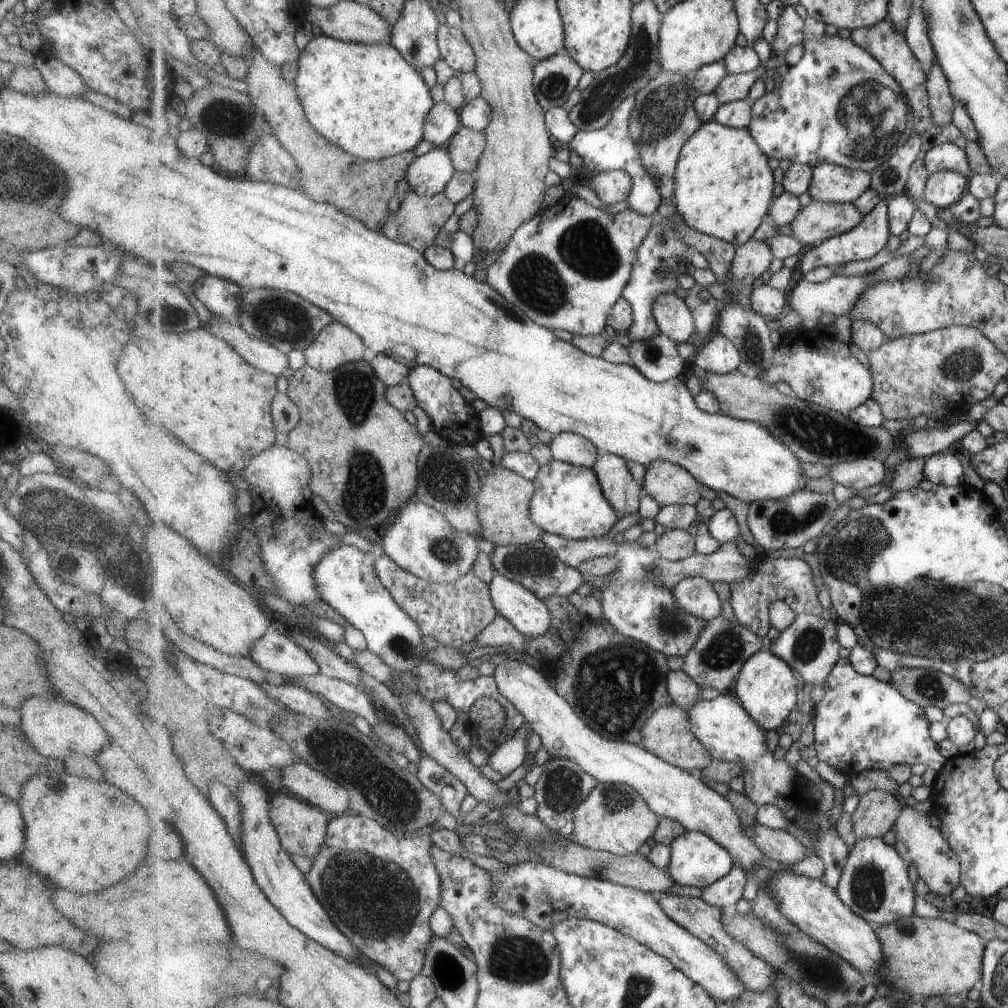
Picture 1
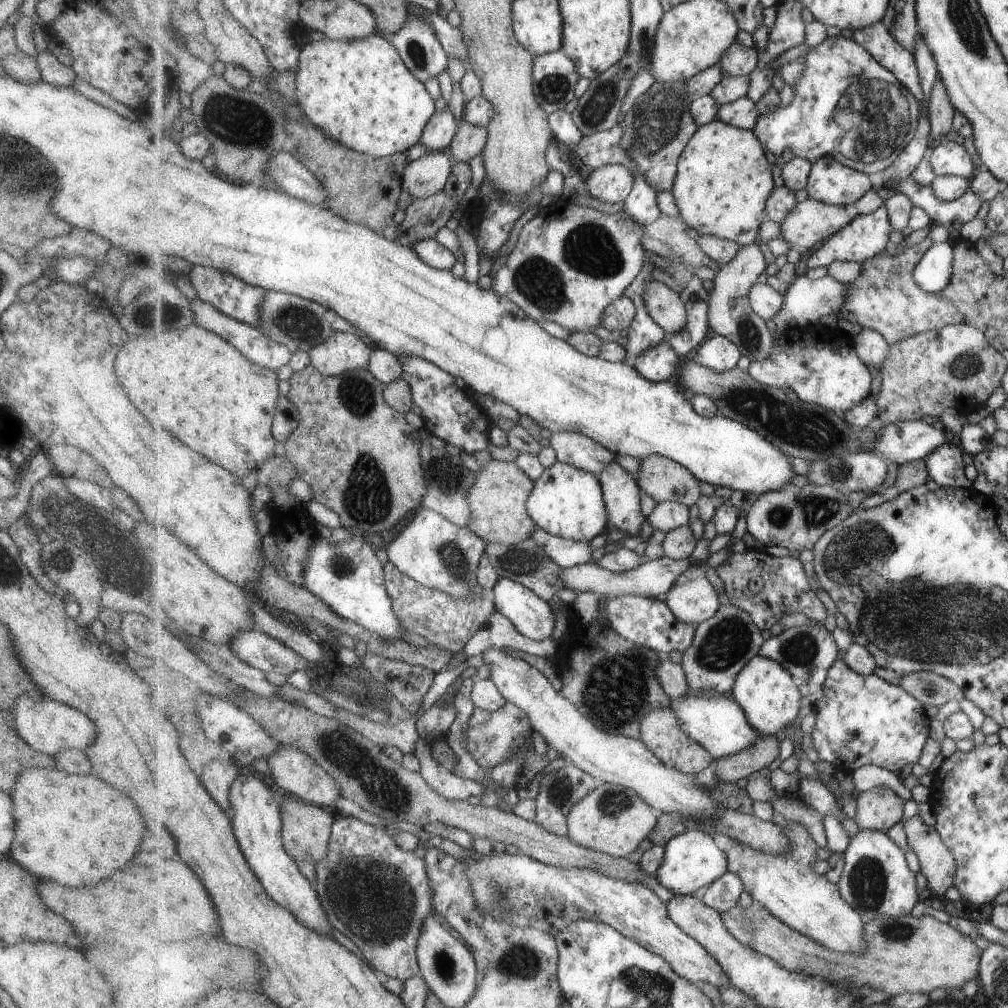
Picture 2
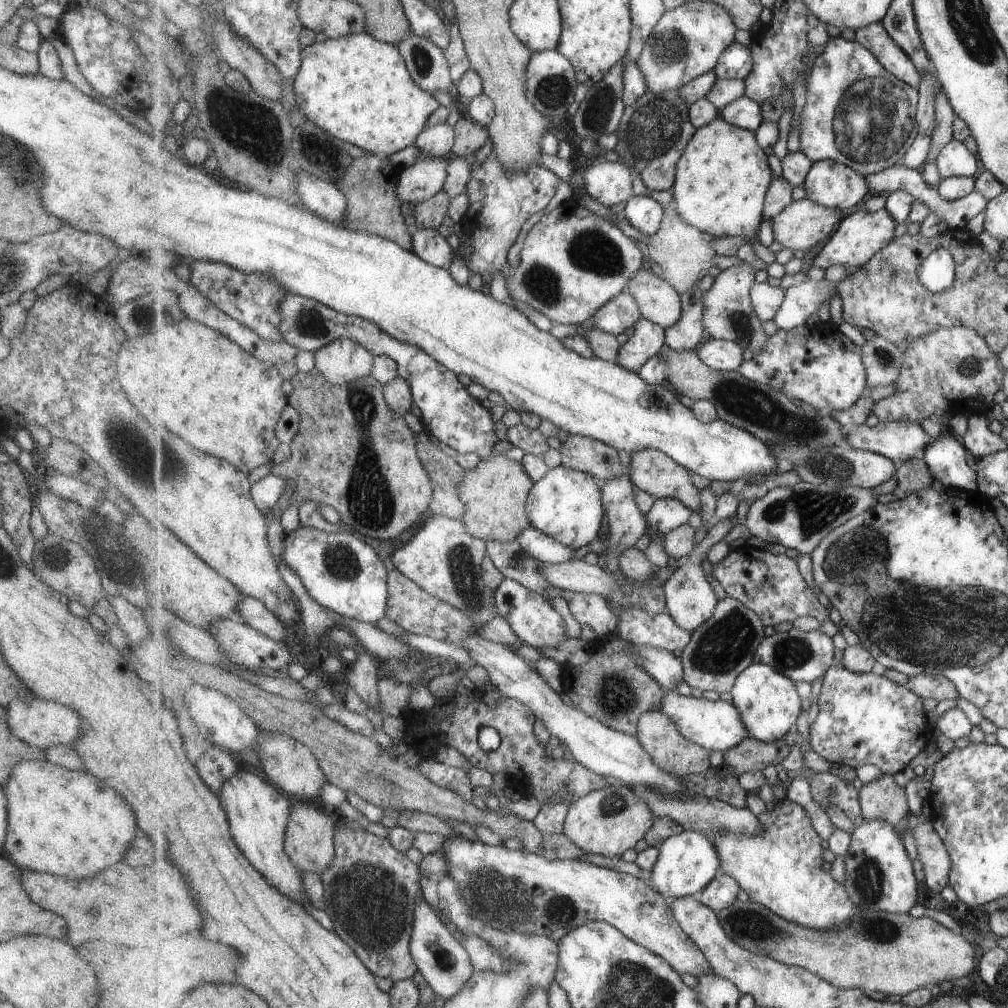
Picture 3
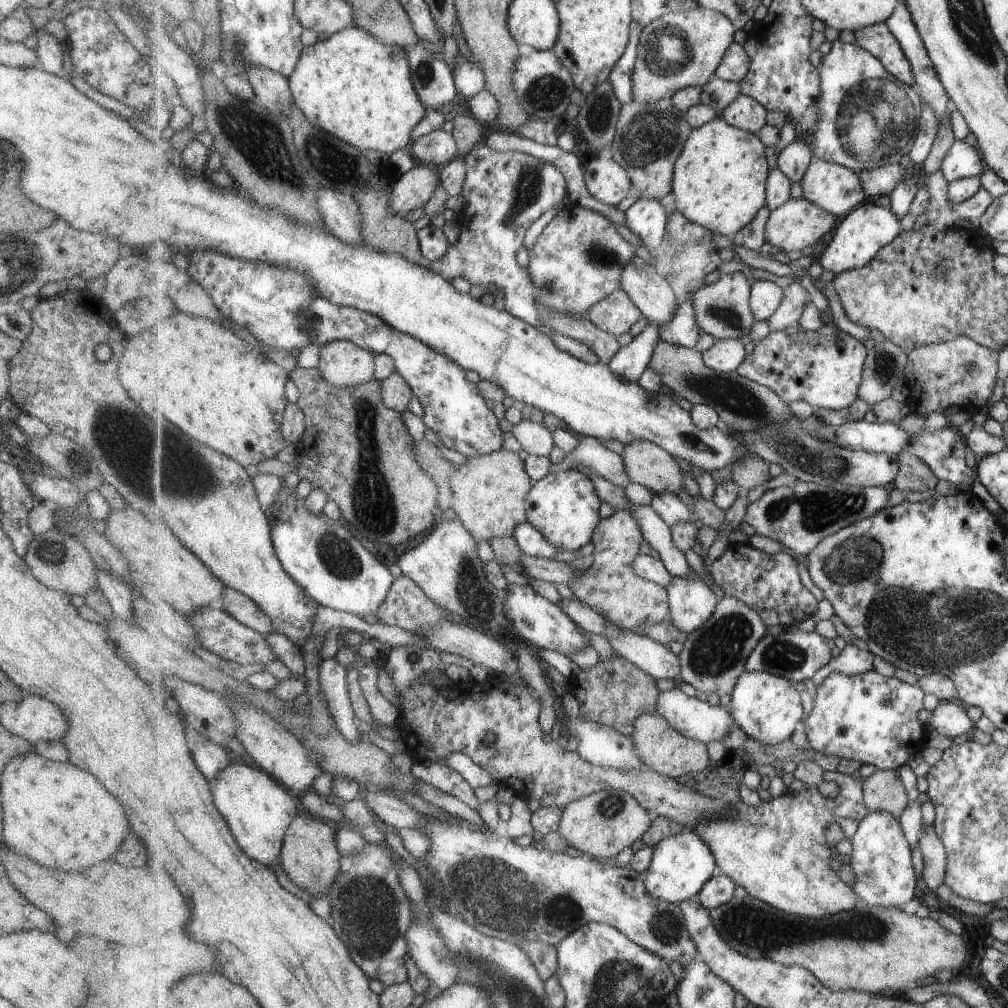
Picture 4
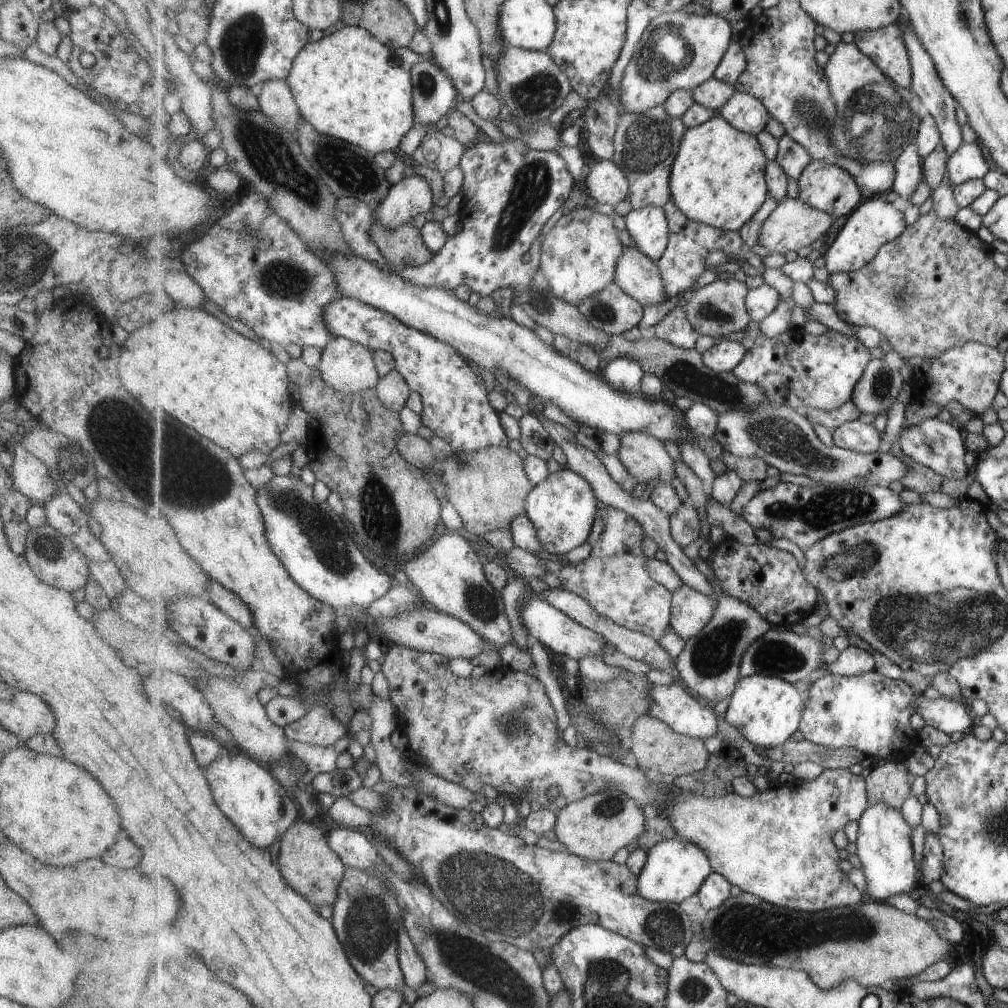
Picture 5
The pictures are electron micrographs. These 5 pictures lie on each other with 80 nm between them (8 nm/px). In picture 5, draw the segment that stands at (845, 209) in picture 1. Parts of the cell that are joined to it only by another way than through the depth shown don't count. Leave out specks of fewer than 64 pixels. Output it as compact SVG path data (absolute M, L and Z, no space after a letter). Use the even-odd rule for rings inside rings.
M801 198L785 199L765 222L760 244L770 253L777 252L784 255L791 251L797 252L800 248L811 247L815 240L825 236L829 228L835 224L835 220L831 214L811 207L809 202L803 202Z

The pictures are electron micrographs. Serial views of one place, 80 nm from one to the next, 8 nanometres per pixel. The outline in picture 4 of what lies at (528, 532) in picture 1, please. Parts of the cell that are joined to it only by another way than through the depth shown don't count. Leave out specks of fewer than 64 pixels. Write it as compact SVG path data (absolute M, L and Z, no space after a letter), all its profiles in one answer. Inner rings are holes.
M500 449L493 454L470 458L466 464L457 465L455 474L451 476L456 518L479 542L503 536L513 537L517 526L529 522L526 501L534 484L525 461L515 452Z

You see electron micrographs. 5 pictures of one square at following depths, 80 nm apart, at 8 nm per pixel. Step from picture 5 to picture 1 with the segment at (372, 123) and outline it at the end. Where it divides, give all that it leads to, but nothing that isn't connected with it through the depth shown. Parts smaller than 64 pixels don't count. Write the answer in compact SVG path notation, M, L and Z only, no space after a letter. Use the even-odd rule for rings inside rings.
M325 34L313 37L302 50L299 73L294 83L313 126L346 153L367 160L381 160L412 151L424 140L428 114L436 105L432 90L425 84L423 75L409 64L396 46L387 41L368 45L340 41Z

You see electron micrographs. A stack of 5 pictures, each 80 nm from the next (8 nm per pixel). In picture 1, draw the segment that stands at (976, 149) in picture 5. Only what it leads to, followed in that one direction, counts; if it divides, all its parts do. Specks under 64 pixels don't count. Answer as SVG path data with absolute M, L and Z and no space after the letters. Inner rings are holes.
M943 143L934 146L928 153L923 154L925 168L930 174L941 171L955 171L961 176L971 176L971 170L967 164L967 157L956 144Z

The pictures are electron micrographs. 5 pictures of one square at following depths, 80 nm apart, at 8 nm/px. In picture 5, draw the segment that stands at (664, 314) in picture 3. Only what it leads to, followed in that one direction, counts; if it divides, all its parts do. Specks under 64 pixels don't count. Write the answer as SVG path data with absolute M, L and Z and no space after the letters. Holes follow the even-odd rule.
M637 247L625 248L617 266L616 282L645 307L660 305L671 298L657 262L642 254Z

